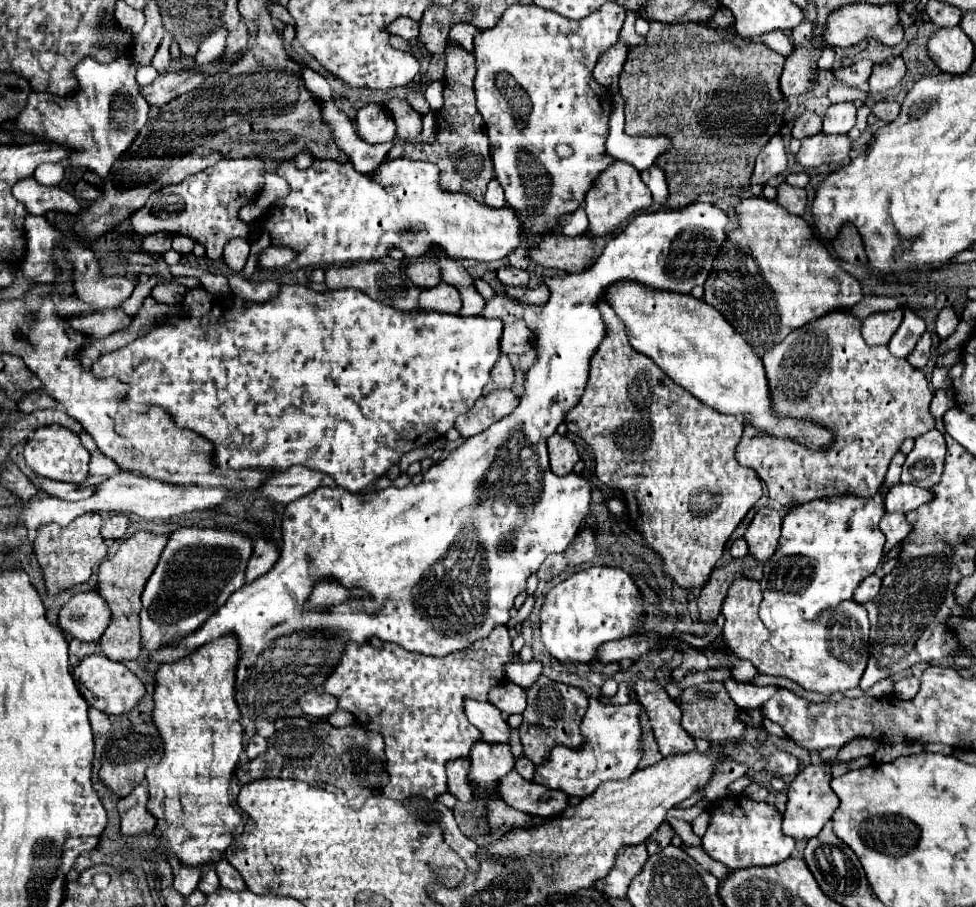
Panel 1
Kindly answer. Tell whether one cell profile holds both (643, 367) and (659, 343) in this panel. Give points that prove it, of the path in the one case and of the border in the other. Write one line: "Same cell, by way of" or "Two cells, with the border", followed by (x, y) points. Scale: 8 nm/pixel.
Two cells, with the border (615, 312), (625, 323), (627, 338), (630, 340), (631, 346), (636, 351), (652, 359), (668, 377), (672, 378), (674, 383), (683, 387), (691, 395)

